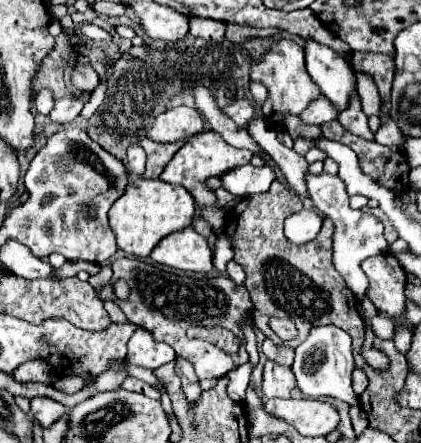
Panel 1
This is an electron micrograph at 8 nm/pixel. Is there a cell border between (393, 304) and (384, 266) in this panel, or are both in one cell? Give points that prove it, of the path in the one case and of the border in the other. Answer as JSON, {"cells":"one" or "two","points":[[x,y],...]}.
{"cells":"one","points":[[382,285]]}

